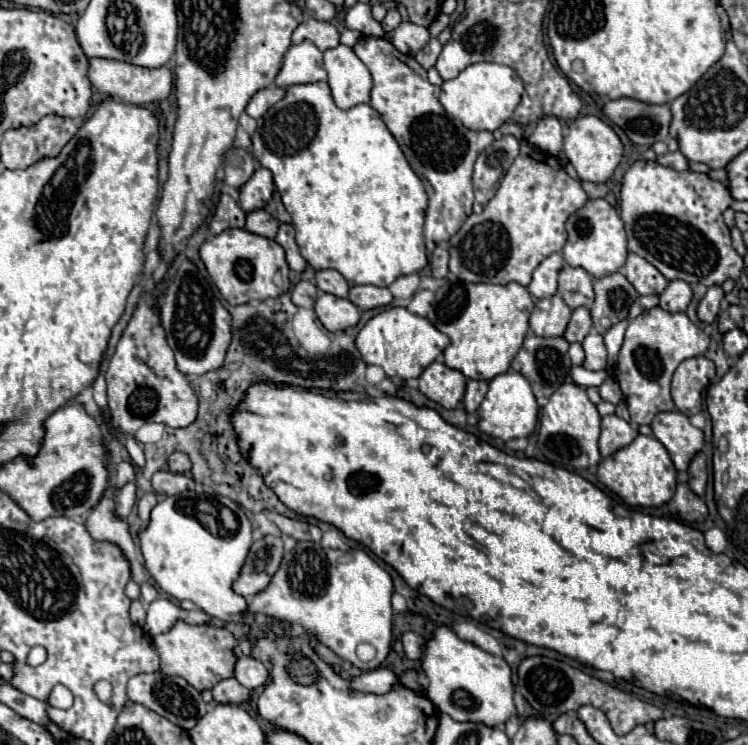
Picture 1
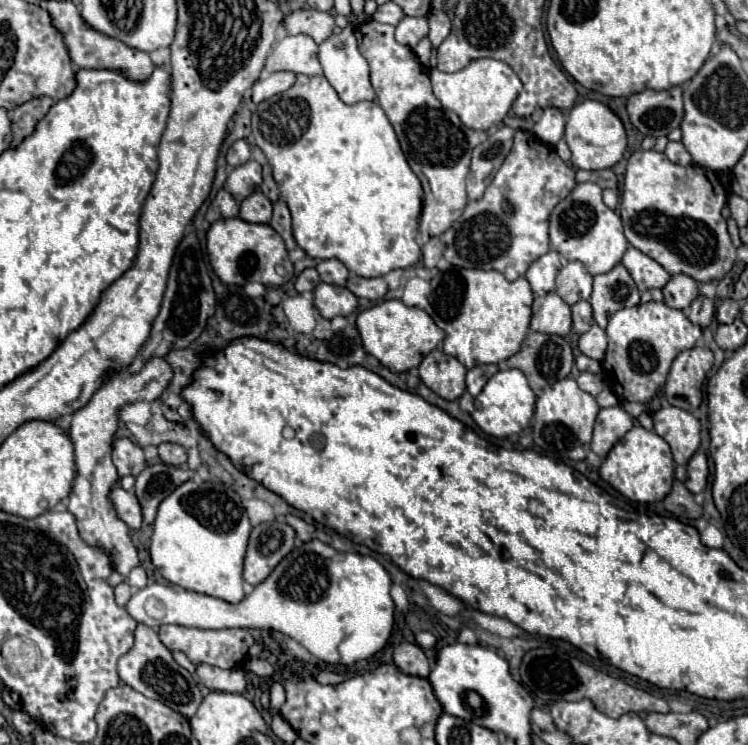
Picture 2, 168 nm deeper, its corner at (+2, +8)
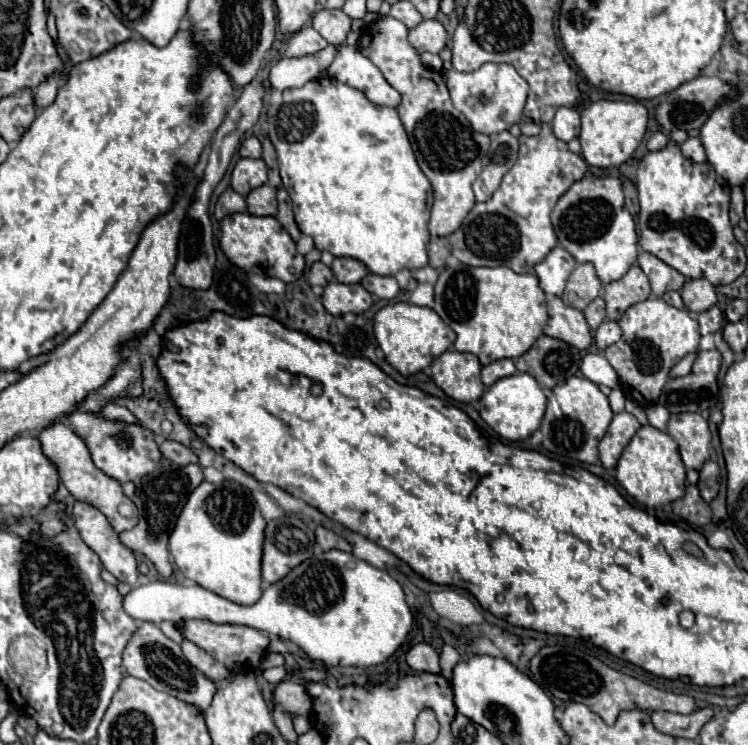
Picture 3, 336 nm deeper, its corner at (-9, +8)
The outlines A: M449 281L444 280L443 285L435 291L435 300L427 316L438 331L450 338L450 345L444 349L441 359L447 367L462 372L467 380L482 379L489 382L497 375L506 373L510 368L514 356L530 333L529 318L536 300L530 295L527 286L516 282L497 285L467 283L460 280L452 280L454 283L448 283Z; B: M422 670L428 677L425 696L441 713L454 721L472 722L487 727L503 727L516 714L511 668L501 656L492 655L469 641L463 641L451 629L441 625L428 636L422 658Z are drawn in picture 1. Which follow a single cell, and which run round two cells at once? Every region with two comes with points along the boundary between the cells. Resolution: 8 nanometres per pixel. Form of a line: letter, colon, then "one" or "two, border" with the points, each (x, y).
A: one
B: one

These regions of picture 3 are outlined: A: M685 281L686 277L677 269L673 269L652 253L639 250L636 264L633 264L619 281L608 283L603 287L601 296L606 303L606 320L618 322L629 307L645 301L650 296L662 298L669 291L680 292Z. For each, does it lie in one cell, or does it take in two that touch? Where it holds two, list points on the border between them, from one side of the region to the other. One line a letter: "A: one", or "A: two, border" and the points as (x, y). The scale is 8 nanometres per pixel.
A: two, border (636, 264), (647, 277), (652, 295)

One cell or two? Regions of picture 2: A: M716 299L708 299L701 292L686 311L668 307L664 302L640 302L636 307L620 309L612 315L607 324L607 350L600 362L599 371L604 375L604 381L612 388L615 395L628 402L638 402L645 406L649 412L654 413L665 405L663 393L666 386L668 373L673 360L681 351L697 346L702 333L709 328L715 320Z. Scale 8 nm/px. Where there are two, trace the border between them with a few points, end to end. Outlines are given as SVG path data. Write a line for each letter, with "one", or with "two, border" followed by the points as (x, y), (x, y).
A: two, border (686, 311), (686, 315), (695, 324), (699, 324), (705, 329)

